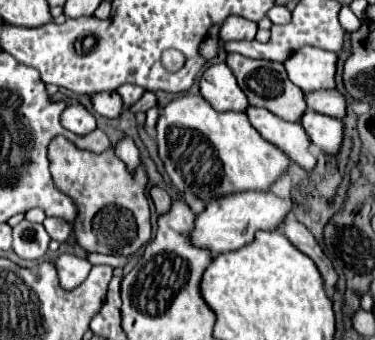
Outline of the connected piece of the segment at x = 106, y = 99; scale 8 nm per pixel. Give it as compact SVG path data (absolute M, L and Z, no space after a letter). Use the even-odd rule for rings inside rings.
M115 91L95 93L95 95L91 95L91 103L99 115L109 117L109 119L115 119L123 113L123 101L119 99L119 95Z

